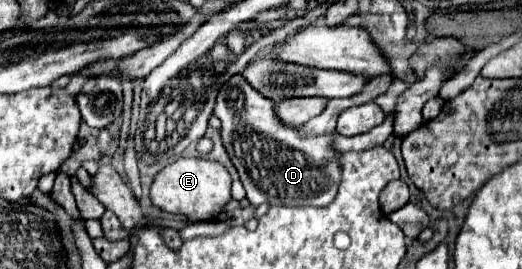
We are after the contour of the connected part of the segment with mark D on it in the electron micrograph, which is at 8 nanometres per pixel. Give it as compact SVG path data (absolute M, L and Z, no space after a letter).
M241 74L231 76L219 90L213 114L221 120L221 136L223 144L229 152L231 162L235 164L239 178L247 190L247 200L253 206L269 204L269 206L327 206L333 202L339 186L339 166L335 156L339 156L331 148L333 134L303 138L297 134L297 128L281 124L273 114L273 102L261 96Z

